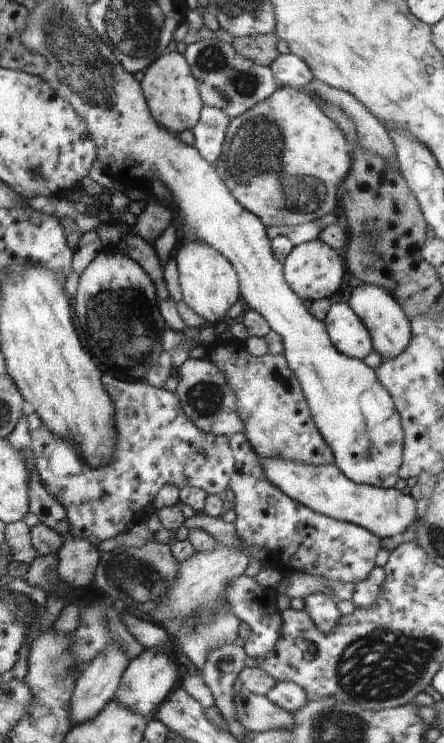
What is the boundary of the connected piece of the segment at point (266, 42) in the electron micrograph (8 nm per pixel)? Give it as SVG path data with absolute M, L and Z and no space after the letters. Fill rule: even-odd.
M275 32L255 37L233 37L230 41L240 56L253 60L259 65L269 67L279 55L276 49L279 38Z

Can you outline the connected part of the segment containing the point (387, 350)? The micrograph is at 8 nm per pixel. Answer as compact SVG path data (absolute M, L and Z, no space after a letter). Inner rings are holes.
M363 283L354 290L348 304L368 329L374 350L382 359L397 357L409 345L412 336L411 322L398 301L387 290Z

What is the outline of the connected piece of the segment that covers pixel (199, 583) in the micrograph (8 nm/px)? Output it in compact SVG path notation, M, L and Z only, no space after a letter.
M221 542L217 544L217 549L212 553L195 552L183 563L178 563L177 576L173 578L172 588L167 595L167 601L162 600L163 603L158 605L151 614L153 624L166 630L179 656L193 662L193 665L197 668L196 674L198 676L202 677L202 670L205 667L208 652L228 642L234 643L238 636L238 626L240 626L241 620L232 612L226 598L226 593L230 580L234 577L244 575L244 571L248 565L249 558L246 552L226 547Z

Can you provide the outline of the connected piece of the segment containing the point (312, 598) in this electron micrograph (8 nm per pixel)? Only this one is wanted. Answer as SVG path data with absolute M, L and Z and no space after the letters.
M322 594L310 595L305 598L304 612L312 619L322 635L328 634L342 616L336 603L337 601Z

